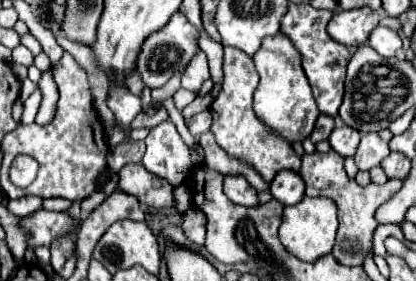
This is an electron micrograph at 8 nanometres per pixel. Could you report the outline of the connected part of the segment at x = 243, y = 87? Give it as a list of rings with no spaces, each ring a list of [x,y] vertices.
[[[224,47],[224,87],[210,105],[210,113],[214,117],[212,133],[216,135],[218,145],[232,157],[246,165],[250,165],[254,171],[262,175],[266,183],[270,183],[280,169],[300,169],[300,157],[294,153],[292,145],[286,143],[286,139],[278,139],[278,135],[270,135],[266,127],[262,127],[262,121],[254,115],[252,109],[252,93],[258,85],[258,73],[254,69],[252,59],[238,51],[236,47]]]

